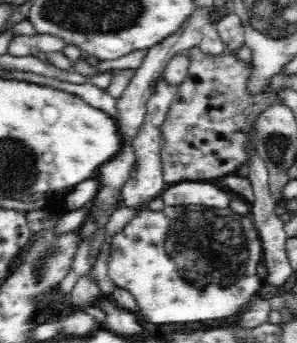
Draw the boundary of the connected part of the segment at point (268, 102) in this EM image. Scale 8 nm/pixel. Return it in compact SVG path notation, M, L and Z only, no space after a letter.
M193 47L186 54L190 61L187 77L176 86L176 101L171 103L161 126L160 156L168 185L207 182L236 173L248 158L248 131L254 119L267 107L281 103L277 92L248 91L250 66L233 53L211 56Z

